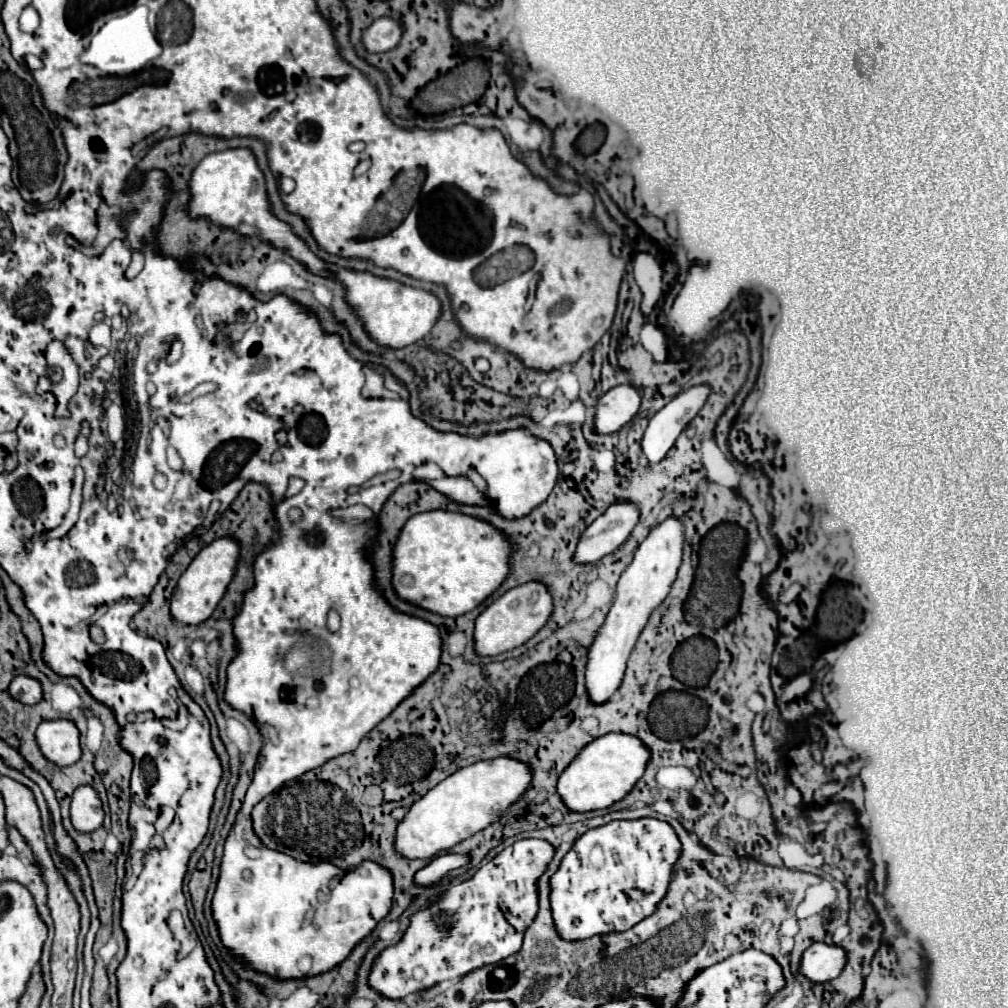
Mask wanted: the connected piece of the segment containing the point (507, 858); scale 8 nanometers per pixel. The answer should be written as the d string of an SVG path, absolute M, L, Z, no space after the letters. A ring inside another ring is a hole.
M525 839L525 841L517 841L509 847L505 847L497 857L493 857L487 865L483 865L479 871L475 871L473 877L469 877L467 881L463 881L459 885L449 887L439 901L428 909L417 911L409 917L409 927L403 933L401 941L391 947L385 947L373 961L369 977L367 977L369 987L387 999L405 999L407 995L427 989L427 987L433 987L439 981L463 977L479 967L497 963L497 961L517 953L517 949L521 947L521 941L523 941L523 933L519 933L507 921L507 915L527 919L527 925L533 921L533 917L537 915L537 885L535 883L537 883L537 877L541 877L545 873L547 863L551 859L553 859L553 847L541 839ZM441 911L449 911L453 915L451 929L439 927L439 919L435 919L435 915Z

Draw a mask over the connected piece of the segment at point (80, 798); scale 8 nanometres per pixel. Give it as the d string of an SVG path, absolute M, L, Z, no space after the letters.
M81 785L75 789L71 797L71 823L79 833L91 833L103 823L103 809L97 797L97 791L89 785Z

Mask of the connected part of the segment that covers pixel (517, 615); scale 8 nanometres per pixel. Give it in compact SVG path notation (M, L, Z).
M525 583L515 589L509 589L499 599L495 599L477 619L475 619L475 631L473 631L473 651L477 657L491 657L505 651L511 651L519 645L523 645L529 637L533 637L549 619L553 611L553 603L549 593L541 589L541 585Z

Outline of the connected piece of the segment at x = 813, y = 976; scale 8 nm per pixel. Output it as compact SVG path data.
M813 943L801 955L799 973L811 983L827 983L841 973L841 965L845 965L845 953L841 953L841 947Z

